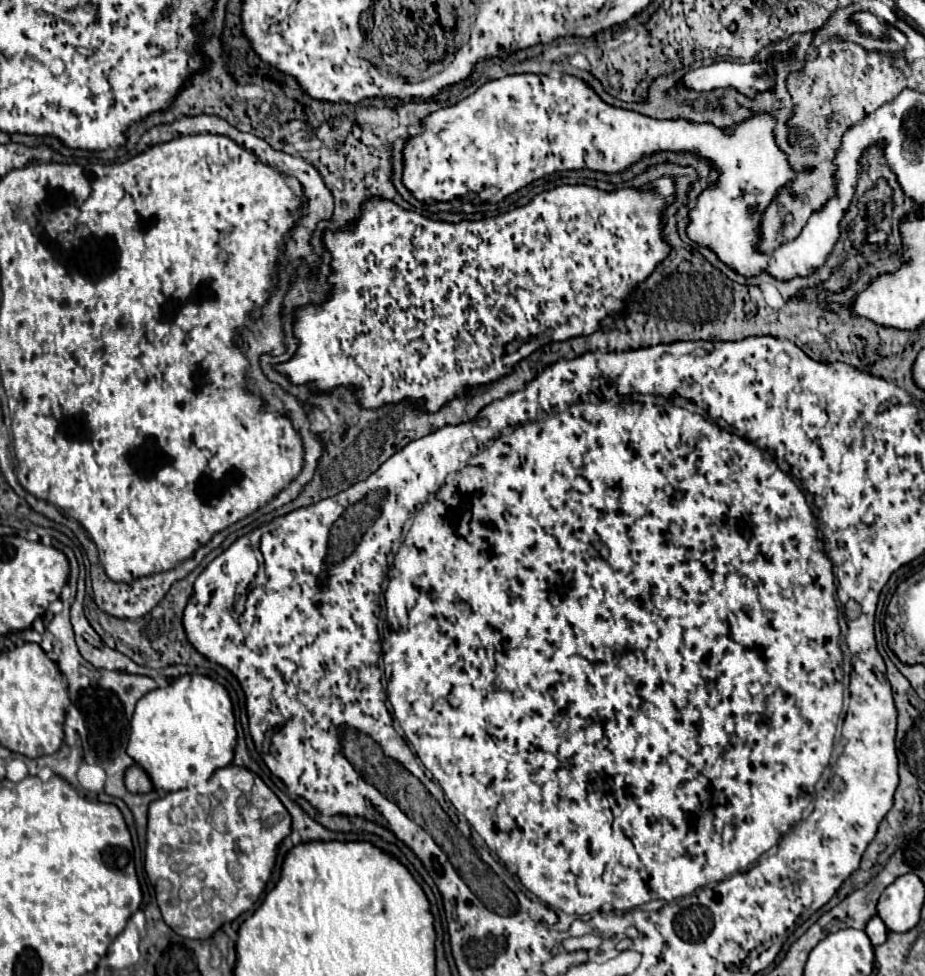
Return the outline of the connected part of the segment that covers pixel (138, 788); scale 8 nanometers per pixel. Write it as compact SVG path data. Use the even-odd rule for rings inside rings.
M133 764L127 772L125 772L125 786L129 792L133 794L147 794L153 790L153 784L149 780L149 776L145 774L145 770L137 764Z

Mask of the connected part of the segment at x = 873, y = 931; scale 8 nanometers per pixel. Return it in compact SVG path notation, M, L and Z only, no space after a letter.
M873 916L873 918L869 920L865 932L867 932L871 944L873 944L873 946L879 946L879 944L883 944L883 942L887 940L887 932L889 932L889 930L887 930L887 926L883 924L883 920L881 920L879 916Z

